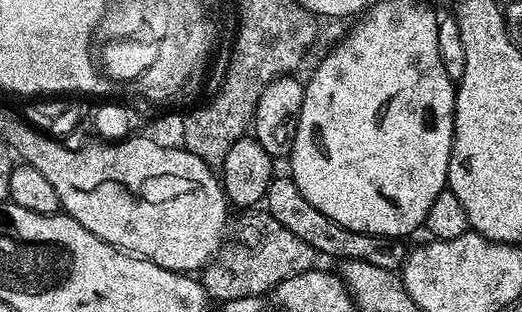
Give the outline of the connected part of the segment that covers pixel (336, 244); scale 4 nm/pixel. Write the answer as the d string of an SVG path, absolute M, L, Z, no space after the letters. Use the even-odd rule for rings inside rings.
M274 176L270 180L263 199L263 210L275 220L279 220L279 224L283 224L283 228L295 232L295 236L299 236L299 240L307 240L307 244L311 244L311 248L316 250L318 255L324 257L326 254L329 258L337 258L336 260L363 260L367 264L379 264L379 268L387 268L392 271L396 271L407 257L406 247L401 247L402 243L396 238L384 238L378 234L364 234L363 232L348 230L340 226L335 220L323 216L323 212L319 212L319 208L315 208L303 197L297 185L293 183L292 177L289 176L285 176L285 178Z

